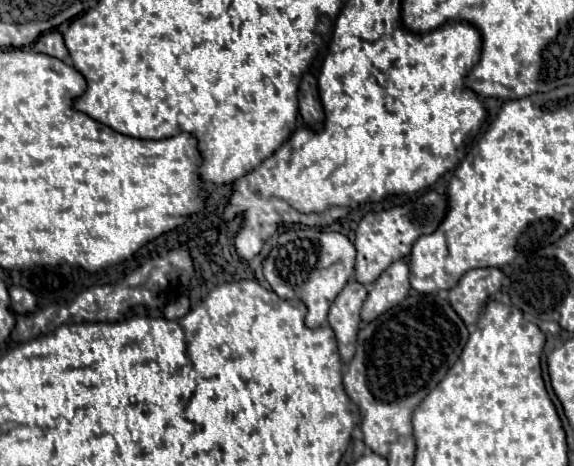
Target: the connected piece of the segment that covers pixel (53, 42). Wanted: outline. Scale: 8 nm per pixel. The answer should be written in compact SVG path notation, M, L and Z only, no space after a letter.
M49 31L45 35L41 35L37 41L35 41L35 51L37 53L45 53L49 57L55 57L55 59L61 59L63 63L71 63L69 59L69 53L67 53L67 47L63 43L63 37L61 33L57 31Z

